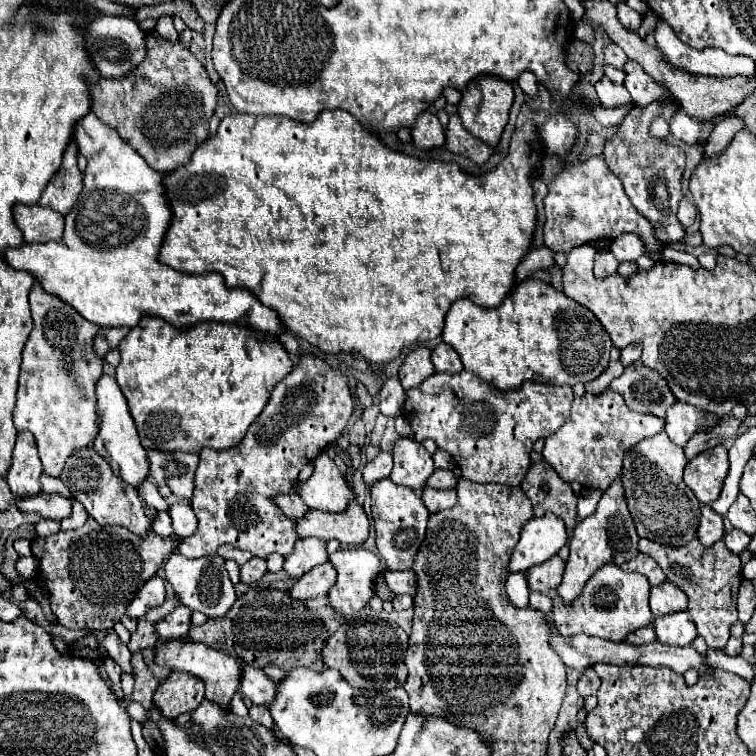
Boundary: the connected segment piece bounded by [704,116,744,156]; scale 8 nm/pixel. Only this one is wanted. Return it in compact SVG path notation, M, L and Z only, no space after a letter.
M730 116L718 122L710 134L710 140L704 144L704 156L714 156L724 150L728 146L728 138L734 136L734 132L740 128L744 128L744 120L740 116Z

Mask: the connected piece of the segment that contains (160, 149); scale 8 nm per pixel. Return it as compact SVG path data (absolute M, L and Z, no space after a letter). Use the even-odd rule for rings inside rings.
M156 32L148 34L148 58L140 68L132 70L132 74L124 78L102 78L96 86L90 88L90 94L94 98L92 112L102 122L112 126L120 134L120 138L130 144L148 162L148 166L152 166L160 174L170 174L192 158L196 146L208 138L208 124L218 104L218 90L212 84L206 68L180 42L172 46L170 42L164 42L164 38L160 38Z

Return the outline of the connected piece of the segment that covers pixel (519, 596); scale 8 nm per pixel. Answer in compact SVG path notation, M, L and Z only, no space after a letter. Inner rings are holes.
M512 572L506 580L506 594L508 594L508 600L518 606L518 608L524 608L528 606L528 582L526 582L526 576L524 574L516 574Z

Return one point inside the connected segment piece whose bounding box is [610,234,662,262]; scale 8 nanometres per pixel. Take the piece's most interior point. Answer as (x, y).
(626, 247)

